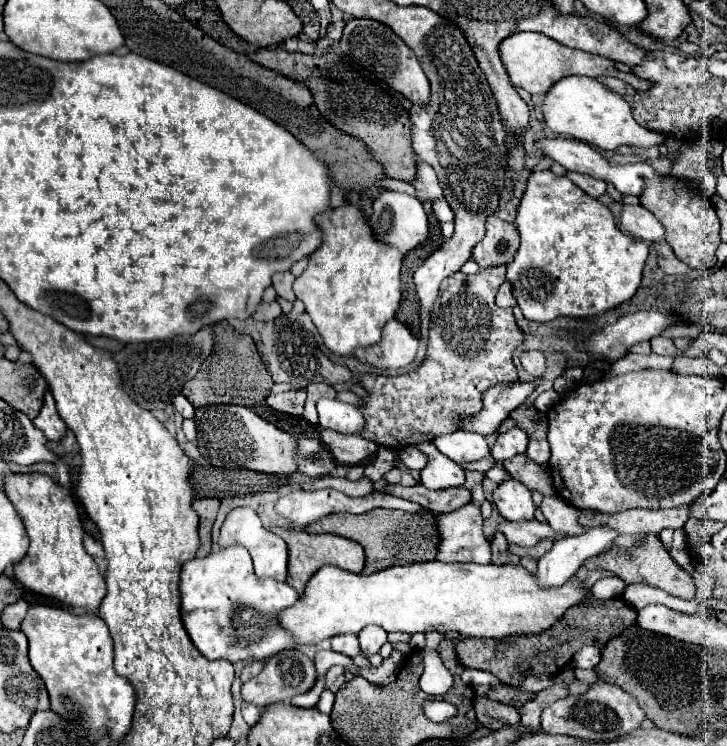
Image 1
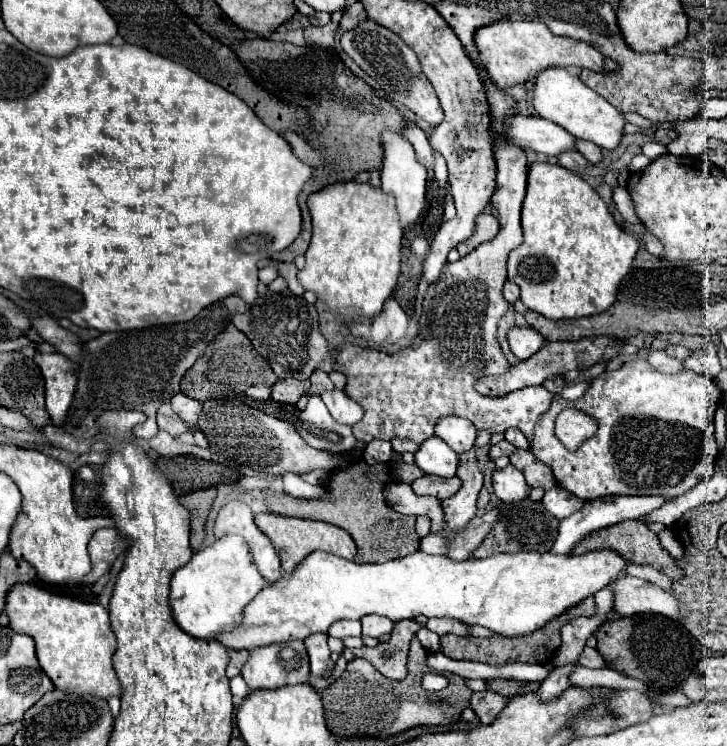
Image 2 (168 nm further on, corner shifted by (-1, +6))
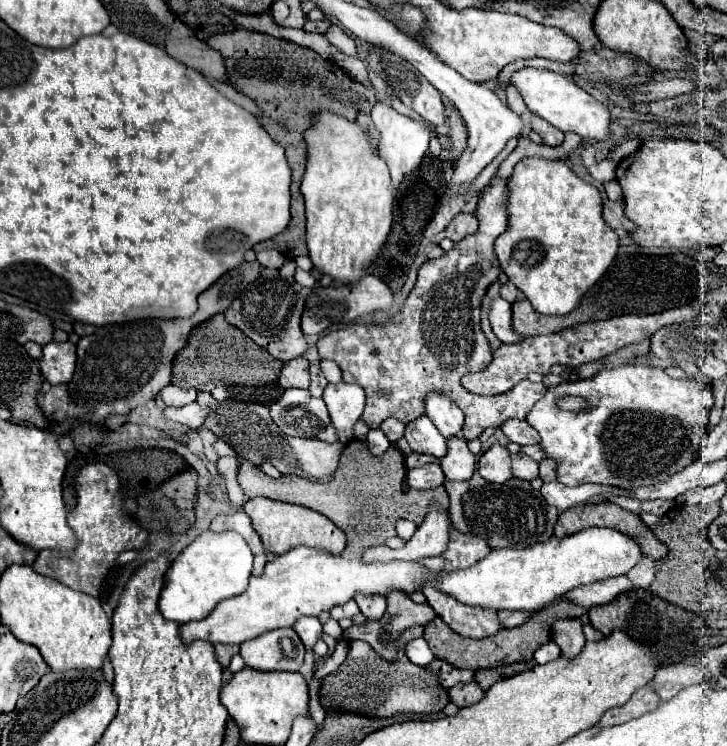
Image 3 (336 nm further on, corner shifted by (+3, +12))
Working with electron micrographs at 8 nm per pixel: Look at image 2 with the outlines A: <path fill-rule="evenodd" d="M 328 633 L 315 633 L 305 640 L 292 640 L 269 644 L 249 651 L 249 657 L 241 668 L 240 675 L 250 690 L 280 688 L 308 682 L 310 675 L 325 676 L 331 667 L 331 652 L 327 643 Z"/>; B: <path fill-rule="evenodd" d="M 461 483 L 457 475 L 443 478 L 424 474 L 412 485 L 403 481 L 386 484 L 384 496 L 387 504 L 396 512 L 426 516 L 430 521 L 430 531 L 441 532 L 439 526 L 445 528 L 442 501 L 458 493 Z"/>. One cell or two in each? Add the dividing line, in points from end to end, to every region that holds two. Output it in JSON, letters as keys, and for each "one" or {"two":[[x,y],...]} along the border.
{"A":{"two":[[302,641],[309,659],[310,674]]},"B":{"two":[[412,485],[411,488],[417,494],[434,496],[441,501]]}}

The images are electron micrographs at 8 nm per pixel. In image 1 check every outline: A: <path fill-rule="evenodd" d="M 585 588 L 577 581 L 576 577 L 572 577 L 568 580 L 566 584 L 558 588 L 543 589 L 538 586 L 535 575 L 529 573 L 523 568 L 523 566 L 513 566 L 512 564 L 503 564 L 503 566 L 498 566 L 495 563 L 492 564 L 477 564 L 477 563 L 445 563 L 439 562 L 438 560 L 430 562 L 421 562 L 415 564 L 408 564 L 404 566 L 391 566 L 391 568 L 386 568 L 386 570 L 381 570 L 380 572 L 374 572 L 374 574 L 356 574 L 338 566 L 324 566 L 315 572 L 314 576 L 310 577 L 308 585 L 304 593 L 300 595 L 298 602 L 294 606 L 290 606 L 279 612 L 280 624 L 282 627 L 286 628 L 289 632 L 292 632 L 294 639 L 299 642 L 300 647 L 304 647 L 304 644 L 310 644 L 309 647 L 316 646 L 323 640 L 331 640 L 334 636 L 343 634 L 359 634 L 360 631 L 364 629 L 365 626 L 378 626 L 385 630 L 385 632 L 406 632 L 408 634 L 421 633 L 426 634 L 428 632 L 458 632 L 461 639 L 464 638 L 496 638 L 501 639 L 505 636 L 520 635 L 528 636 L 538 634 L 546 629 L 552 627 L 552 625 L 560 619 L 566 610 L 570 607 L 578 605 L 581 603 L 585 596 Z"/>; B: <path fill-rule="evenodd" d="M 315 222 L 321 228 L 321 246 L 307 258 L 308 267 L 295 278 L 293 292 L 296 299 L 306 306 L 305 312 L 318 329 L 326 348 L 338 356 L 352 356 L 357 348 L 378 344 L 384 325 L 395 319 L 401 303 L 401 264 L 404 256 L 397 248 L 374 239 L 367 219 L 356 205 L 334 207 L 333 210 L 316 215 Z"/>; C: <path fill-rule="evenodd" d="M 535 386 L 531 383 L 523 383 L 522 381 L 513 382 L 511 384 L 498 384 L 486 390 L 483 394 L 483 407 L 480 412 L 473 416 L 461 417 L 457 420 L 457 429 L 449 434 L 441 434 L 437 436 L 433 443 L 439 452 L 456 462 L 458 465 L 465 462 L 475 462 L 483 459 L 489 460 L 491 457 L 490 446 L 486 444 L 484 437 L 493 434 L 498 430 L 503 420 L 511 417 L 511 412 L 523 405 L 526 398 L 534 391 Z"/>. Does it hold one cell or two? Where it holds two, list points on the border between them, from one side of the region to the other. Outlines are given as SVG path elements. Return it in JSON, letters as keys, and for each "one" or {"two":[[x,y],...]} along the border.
{"A":"one","B":"one","C":{"two":[[457,429],[474,431],[483,437]]}}

